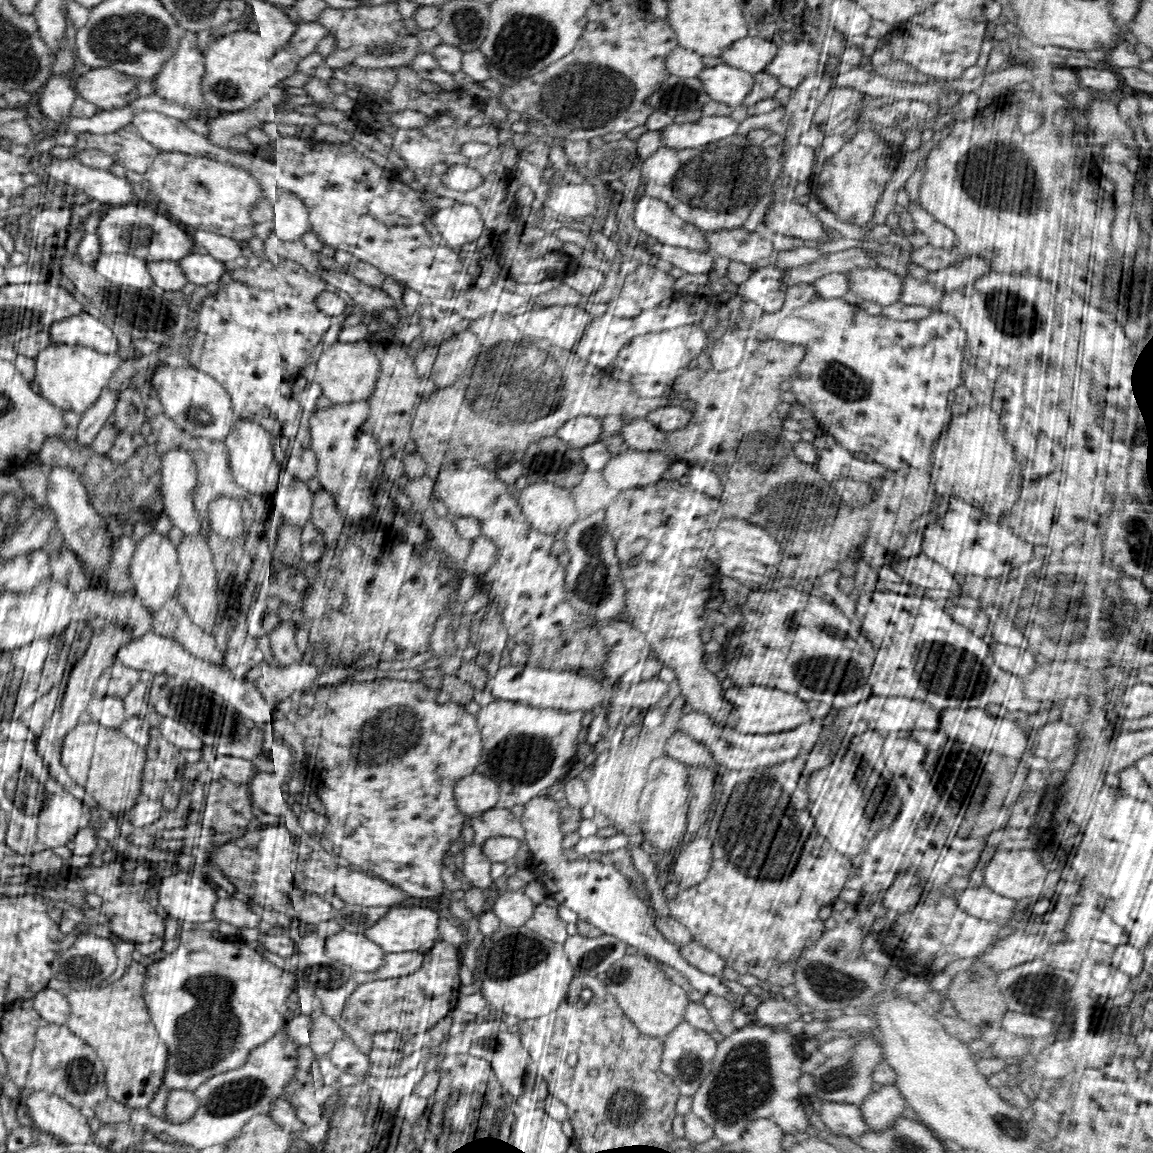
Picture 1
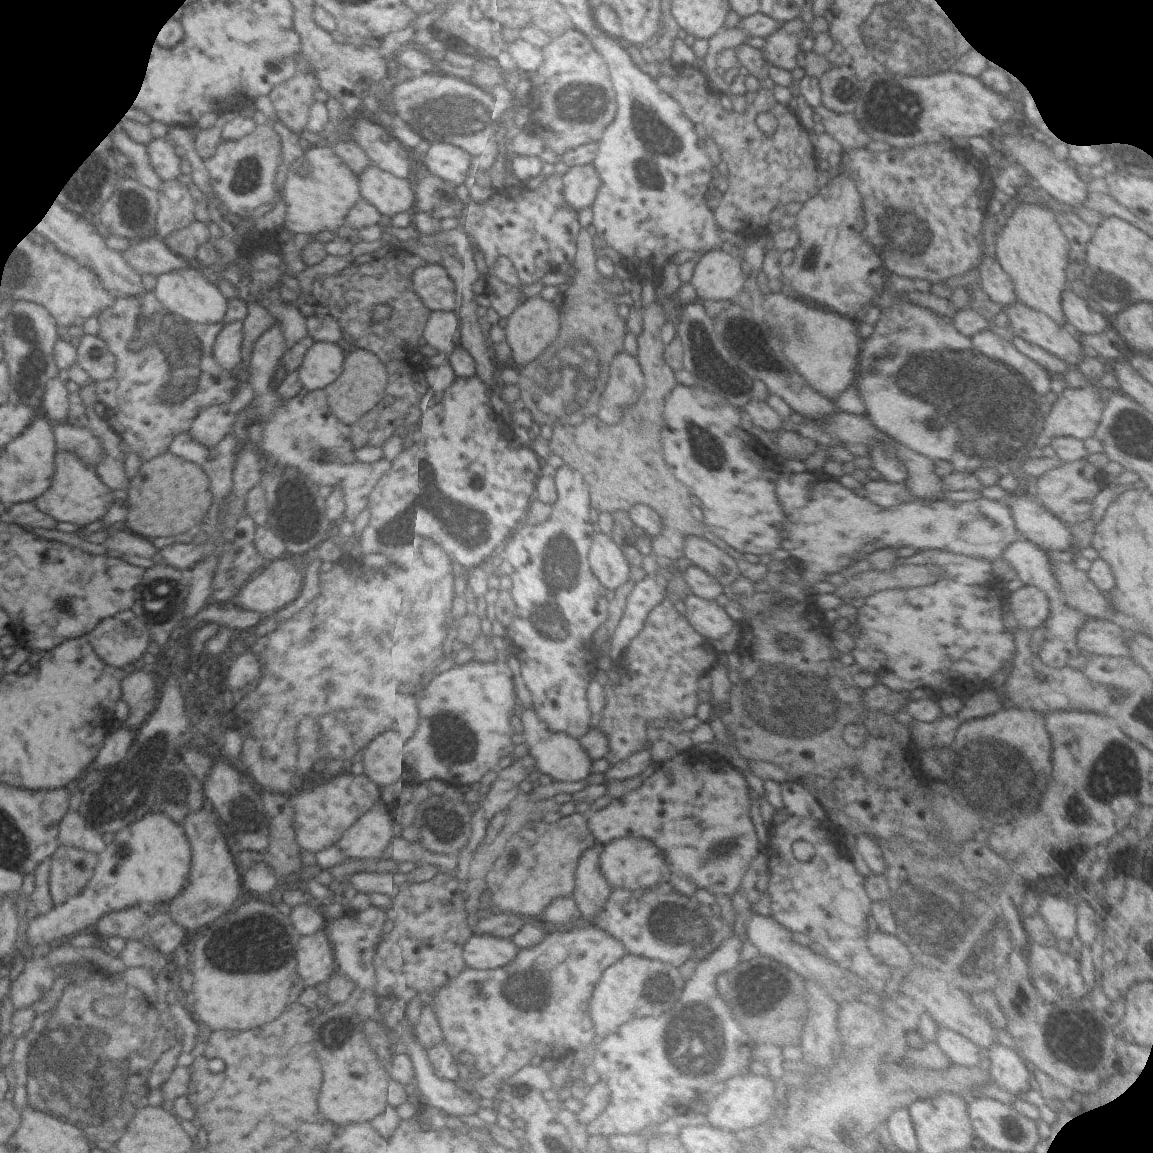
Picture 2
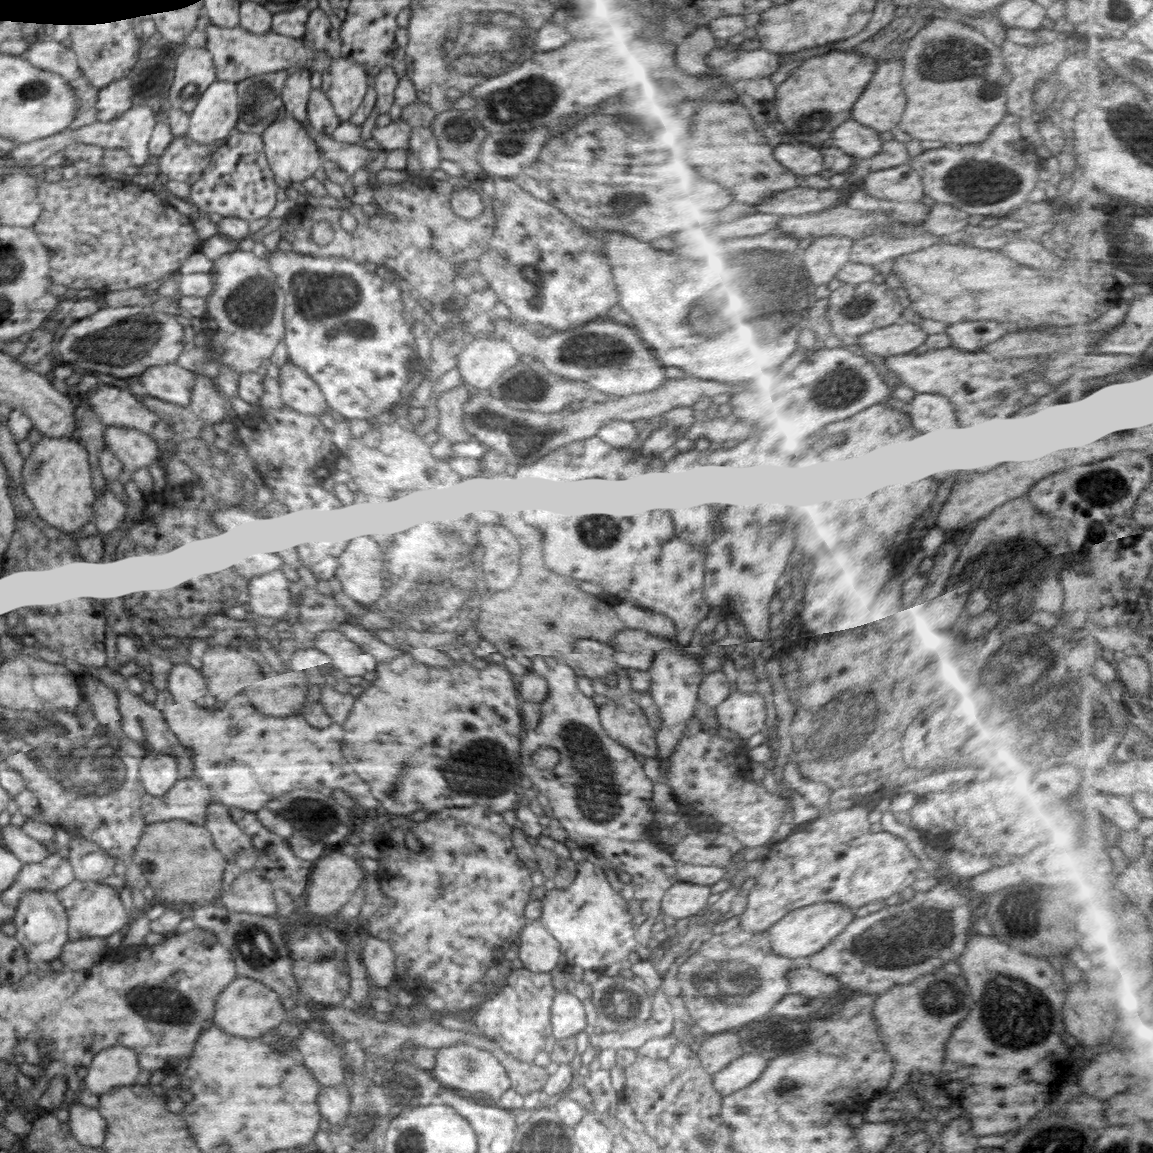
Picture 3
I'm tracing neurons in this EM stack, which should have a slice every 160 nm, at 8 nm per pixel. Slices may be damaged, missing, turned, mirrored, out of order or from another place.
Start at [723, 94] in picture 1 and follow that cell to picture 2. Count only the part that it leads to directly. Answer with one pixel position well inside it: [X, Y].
[1030, 325]

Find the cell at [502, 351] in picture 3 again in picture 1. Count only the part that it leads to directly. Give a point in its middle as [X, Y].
[460, 224]

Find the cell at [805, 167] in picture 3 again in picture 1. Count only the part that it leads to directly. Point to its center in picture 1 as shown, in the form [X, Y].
[752, 54]

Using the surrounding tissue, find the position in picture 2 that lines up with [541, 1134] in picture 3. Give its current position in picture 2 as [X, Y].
[268, 936]

